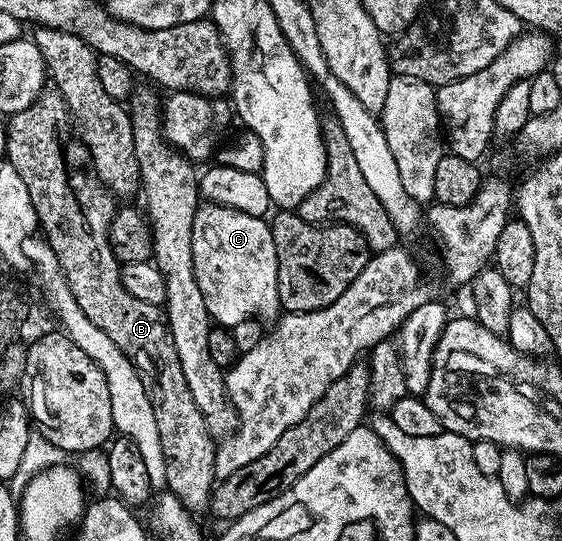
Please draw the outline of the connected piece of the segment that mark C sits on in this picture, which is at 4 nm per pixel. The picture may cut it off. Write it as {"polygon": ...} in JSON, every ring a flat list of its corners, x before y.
{"polygon":[[200,203,195,212,193,226,193,270,201,294,205,294,207,313,216,325,233,330,237,322,252,318,260,321,274,321,280,315,281,305,277,290,277,246,273,246,270,223,264,217,245,214,236,208,226,208,223,204]]}

